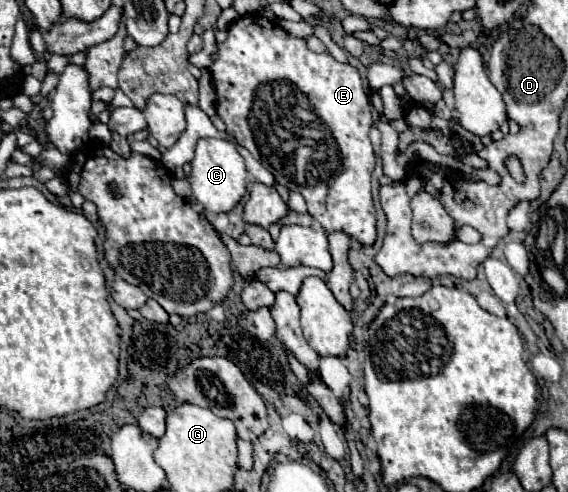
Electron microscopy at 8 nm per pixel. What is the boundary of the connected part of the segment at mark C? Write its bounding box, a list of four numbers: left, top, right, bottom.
[190,138,248,212]

